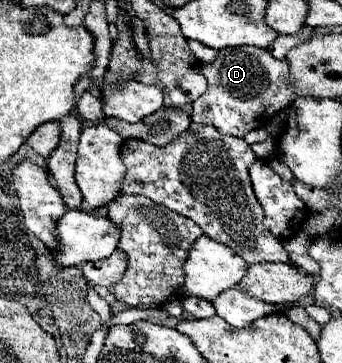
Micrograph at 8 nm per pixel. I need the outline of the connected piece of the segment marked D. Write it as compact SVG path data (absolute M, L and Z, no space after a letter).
M255 46L219 50L213 62L203 64L203 74L209 80L209 86L205 94L191 104L191 120L199 124L211 124L221 134L231 136L245 136L247 132L261 128L295 100L287 86L287 66L287 60L275 60L269 50Z

